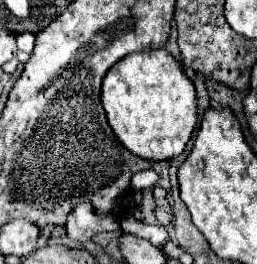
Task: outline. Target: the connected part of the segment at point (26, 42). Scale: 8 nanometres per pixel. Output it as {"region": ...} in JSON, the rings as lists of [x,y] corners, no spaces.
{"region":[[[20,33],[20,35],[16,35],[16,43],[18,43],[18,51],[32,53],[32,49],[34,49],[34,35],[32,33]]]}

